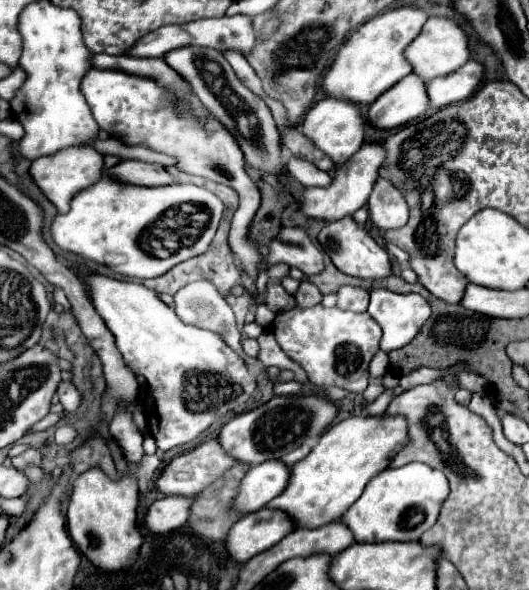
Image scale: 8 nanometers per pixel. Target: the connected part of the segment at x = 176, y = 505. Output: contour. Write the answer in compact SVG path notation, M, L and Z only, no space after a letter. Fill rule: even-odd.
M169 495L163 499L157 499L145 515L145 527L149 533L167 533L187 523L189 509L193 505L195 497L181 497L181 495Z

